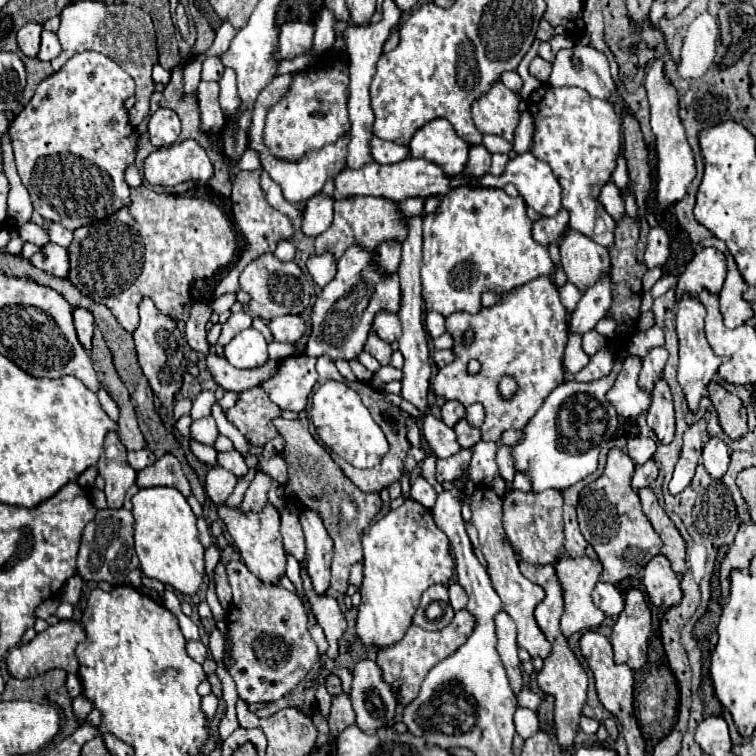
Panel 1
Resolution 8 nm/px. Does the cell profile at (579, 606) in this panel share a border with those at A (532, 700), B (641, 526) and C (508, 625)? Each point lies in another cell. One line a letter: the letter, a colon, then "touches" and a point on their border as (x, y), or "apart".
A: apart
B: touches (601, 567)
C: apart

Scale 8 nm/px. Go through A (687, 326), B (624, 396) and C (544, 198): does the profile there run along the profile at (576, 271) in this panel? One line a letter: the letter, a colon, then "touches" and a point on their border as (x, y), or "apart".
A: apart
B: apart
C: apart

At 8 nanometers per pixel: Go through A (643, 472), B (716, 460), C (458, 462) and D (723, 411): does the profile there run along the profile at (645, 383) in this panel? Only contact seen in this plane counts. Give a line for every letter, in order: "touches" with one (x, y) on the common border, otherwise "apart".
A: apart
B: apart
C: apart
D: apart

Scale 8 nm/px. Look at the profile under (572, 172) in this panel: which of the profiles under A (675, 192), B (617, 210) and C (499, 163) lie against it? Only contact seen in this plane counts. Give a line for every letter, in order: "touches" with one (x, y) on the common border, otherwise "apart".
A: apart
B: touches (601, 202)
C: apart

